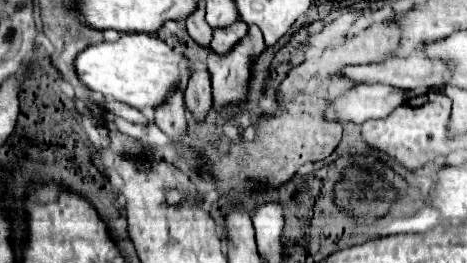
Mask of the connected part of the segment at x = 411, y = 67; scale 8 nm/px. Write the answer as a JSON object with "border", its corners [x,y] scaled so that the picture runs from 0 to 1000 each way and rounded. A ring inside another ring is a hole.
{"border":[[[884,205],[872,221],[824,228],[820,243],[752,251],[739,281],[773,319],[837,319],[854,335],[949,335],[966,304],[966,259],[949,228],[914,228],[914,213]]]}

